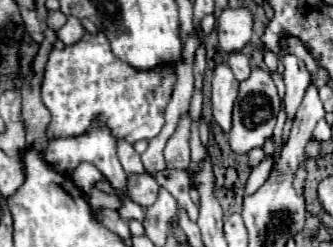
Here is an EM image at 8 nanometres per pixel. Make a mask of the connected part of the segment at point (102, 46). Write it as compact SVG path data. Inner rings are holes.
M86 33L76 45L50 53L42 83L42 101L52 115L48 137L86 133L86 129L100 119L110 125L116 139L124 137L128 143L140 139L150 141L164 127L164 109L170 101L174 83L174 69L170 69L170 73L134 73L130 65L122 65L122 61L114 57L102 33Z

